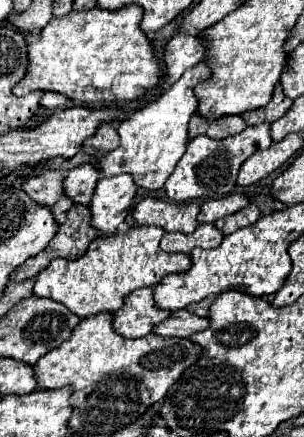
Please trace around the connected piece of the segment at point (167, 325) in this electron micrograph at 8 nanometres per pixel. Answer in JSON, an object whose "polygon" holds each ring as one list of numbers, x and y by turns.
{"polygon":[[182,309,182,311,172,311,172,315,166,321,162,321,154,329,154,333,164,337,190,337,198,331,204,331,208,325,210,325,208,317,198,317]]}

